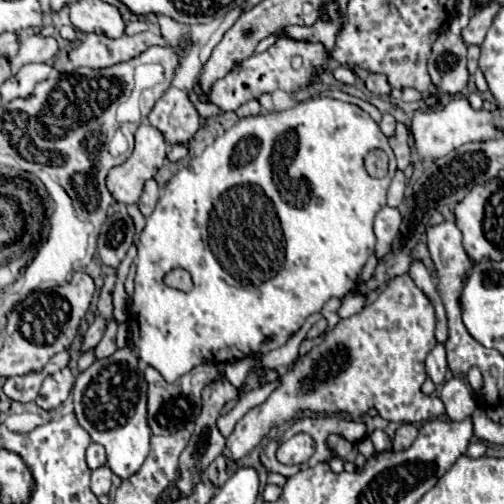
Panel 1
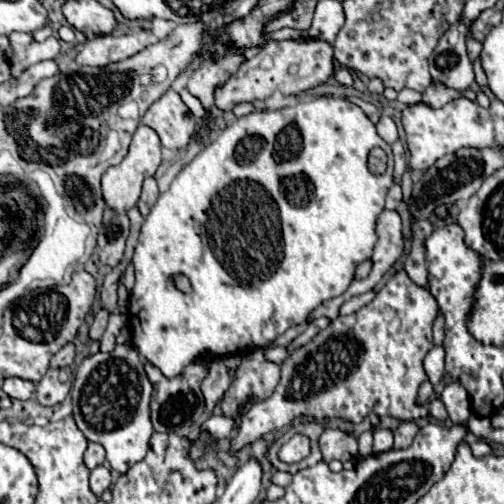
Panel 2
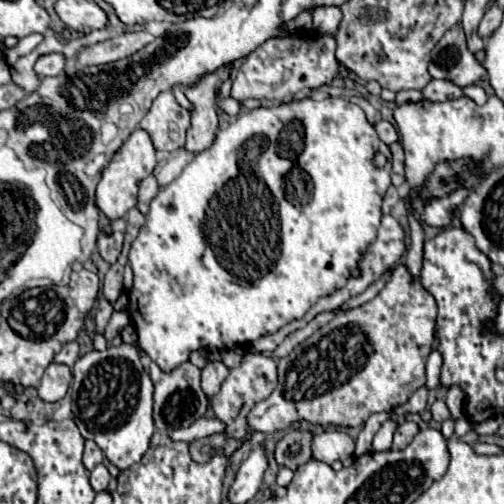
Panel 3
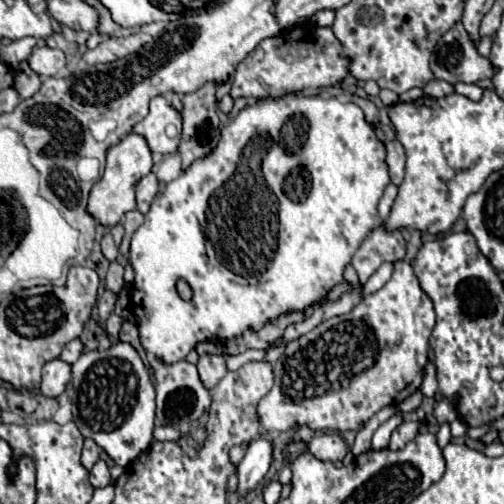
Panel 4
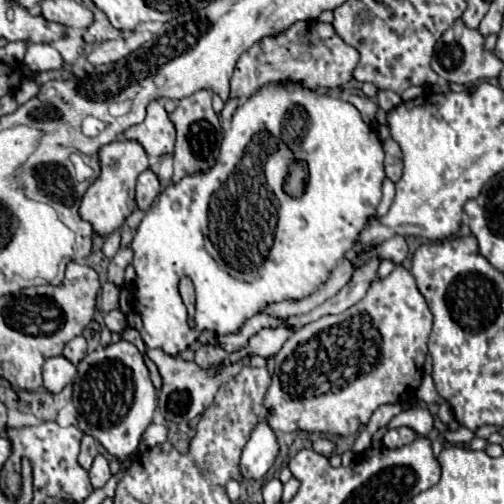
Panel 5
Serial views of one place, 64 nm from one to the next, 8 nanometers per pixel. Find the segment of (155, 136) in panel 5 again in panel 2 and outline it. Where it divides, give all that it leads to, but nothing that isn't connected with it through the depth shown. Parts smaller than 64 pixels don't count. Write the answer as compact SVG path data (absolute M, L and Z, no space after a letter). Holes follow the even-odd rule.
M174 90L160 96L148 108L142 122L158 132L162 146L172 150L186 148L196 132L196 118Z

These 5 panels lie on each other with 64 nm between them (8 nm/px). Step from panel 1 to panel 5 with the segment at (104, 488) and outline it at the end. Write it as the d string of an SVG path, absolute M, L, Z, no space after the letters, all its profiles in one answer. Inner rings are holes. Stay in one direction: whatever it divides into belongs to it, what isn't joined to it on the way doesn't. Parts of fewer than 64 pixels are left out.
M96 456L92 468L90 468L90 482L94 488L102 488L108 480L112 478L110 468L108 468L108 460L104 456Z

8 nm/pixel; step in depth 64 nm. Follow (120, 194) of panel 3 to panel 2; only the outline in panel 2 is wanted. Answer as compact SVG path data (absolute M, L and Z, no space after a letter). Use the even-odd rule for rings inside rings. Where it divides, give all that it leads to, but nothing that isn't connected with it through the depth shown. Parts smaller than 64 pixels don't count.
M140 124L138 130L132 136L130 150L128 150L126 158L118 166L108 168L106 174L102 176L104 200L106 200L108 208L112 208L112 210L118 212L118 210L128 210L128 208L136 206L136 202L140 198L140 190L142 190L144 178L154 176L154 172L158 170L160 162L162 162L162 144L160 144L158 134L152 128L148 128L146 124Z

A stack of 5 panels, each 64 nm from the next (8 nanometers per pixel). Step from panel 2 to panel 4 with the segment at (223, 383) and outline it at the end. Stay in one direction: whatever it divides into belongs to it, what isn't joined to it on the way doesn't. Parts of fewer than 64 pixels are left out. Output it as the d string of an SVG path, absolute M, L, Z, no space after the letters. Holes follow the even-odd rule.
M208 354L200 356L200 360L198 360L198 372L200 372L202 384L208 390L214 388L220 382L220 378L224 378L226 372L228 372L226 370L226 356L208 356Z

